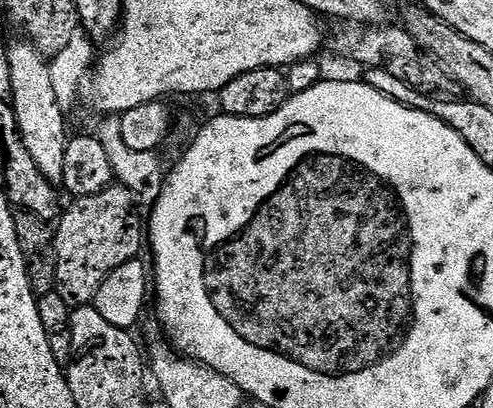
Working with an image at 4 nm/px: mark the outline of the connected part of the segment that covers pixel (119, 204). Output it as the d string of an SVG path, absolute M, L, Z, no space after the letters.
M112 184L93 196L74 199L72 206L62 211L55 226L55 255L57 256L57 276L55 277L54 293L65 300L72 308L90 306L97 296L97 288L105 284L105 276L113 272L113 268L121 268L129 260L140 257L145 250L145 218L139 215L140 203L136 202L133 192L124 186Z

